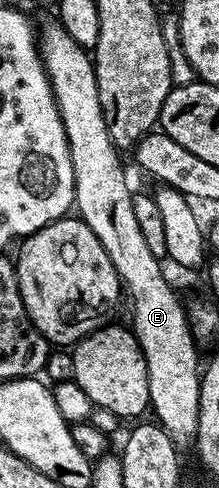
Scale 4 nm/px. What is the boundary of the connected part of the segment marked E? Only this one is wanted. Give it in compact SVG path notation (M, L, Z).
M52 20L38 30L38 49L44 71L56 97L56 107L62 116L66 140L70 148L70 173L76 185L74 210L98 236L110 264L114 264L123 289L132 297L130 329L136 335L146 360L148 401L155 421L171 434L177 443L191 443L196 437L200 411L200 380L202 358L196 355L198 343L188 326L185 303L172 291L164 279L161 259L146 248L146 239L138 229L132 203L133 187L128 187L124 175L121 151L110 140L102 104L98 100L98 84L94 58L70 37L59 20Z

